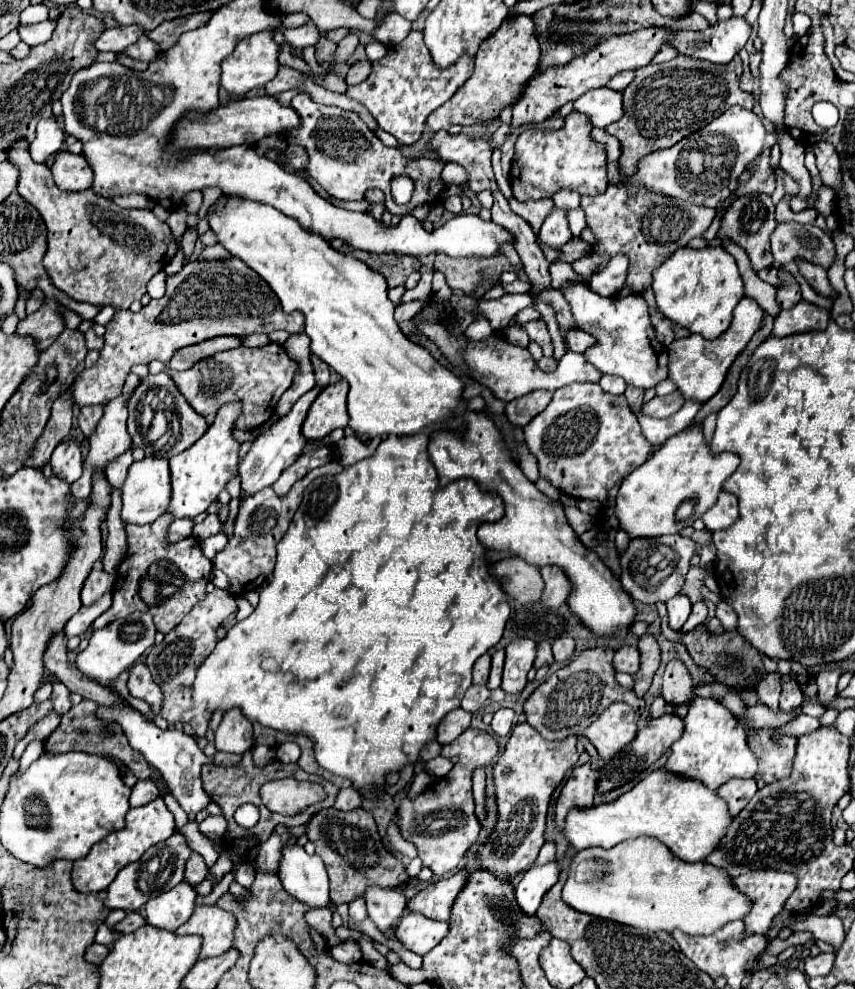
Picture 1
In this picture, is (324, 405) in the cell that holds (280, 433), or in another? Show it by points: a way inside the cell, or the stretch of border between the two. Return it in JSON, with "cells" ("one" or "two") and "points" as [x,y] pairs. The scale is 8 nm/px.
{"cells":"two","points":[[308,441],[301,434],[301,426],[305,421],[309,408],[311,408],[317,396],[324,390],[324,387]]}

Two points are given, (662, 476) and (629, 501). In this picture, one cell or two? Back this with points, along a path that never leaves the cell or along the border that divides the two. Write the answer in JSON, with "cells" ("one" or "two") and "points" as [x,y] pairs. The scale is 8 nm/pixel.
{"cells":"one","points":[[646,490]]}

